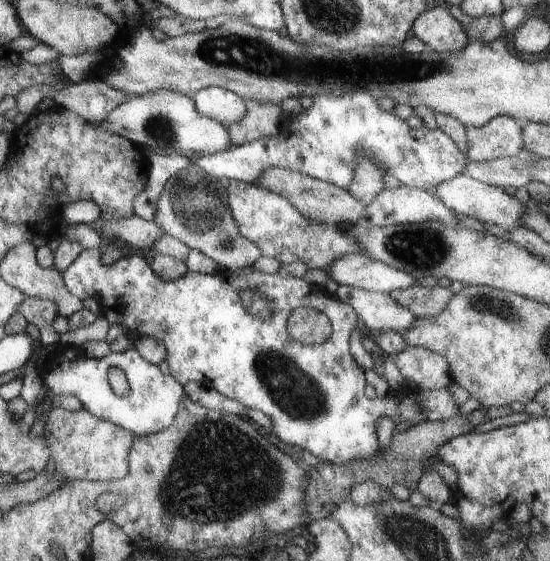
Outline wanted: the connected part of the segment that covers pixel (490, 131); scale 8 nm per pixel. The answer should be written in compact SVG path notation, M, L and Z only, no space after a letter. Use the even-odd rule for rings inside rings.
M494 117L480 129L466 127L468 161L490 161L500 157L518 157L522 151L522 127L526 121L514 117Z

